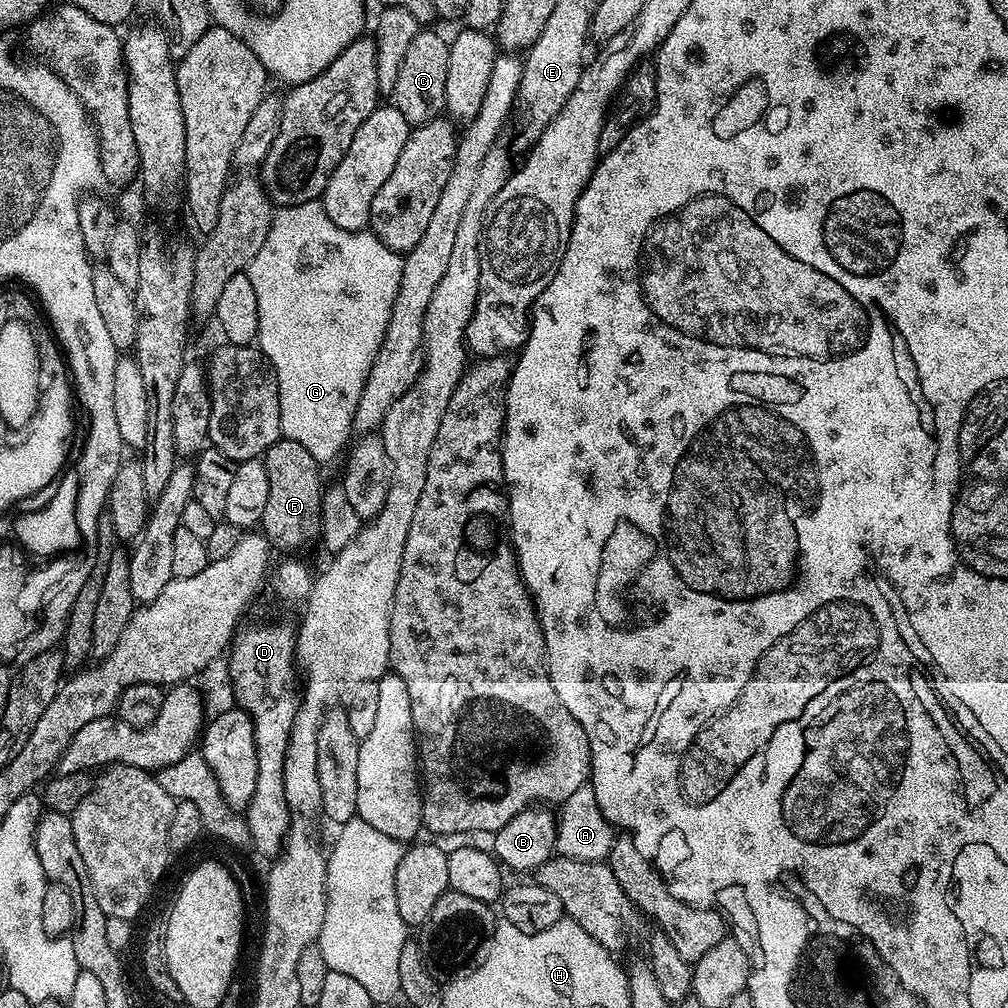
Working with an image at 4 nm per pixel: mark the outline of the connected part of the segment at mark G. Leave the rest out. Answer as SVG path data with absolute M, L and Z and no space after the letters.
M320 200L302 202L298 206L290 206L289 208L277 207L272 217L270 234L266 234L266 242L262 242L262 250L258 250L258 254L254 254L254 258L248 264L246 271L250 282L254 285L254 295L258 298L256 340L259 349L272 364L277 376L281 406L280 435L283 439L298 442L305 450L310 450L310 454L314 454L316 460L327 462L327 460L334 459L340 451L343 453L345 451L344 443L347 442L348 436L353 435L354 410L358 406L358 398L362 398L362 390L368 381L372 363L382 346L382 338L386 334L386 326L390 322L390 310L394 306L394 298L398 294L398 286L402 282L403 265L404 256L387 248L371 230L351 232L334 226L334 222L330 222Z

